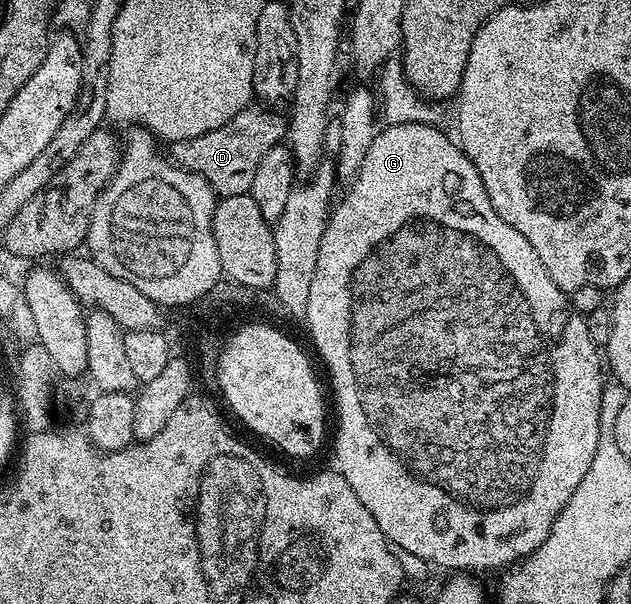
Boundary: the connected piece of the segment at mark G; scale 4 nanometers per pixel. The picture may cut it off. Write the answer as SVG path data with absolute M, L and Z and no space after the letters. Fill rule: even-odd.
M392 124L379 131L378 137L372 142L372 146L368 146L368 154L364 154L364 162L360 166L356 178L349 181L347 188L350 189L347 190L346 197L340 202L338 200L329 214L326 229L323 237L320 238L316 272L312 277L304 323L310 327L310 336L314 339L314 344L318 347L318 352L322 355L327 370L330 371L331 382L334 383L334 396L338 399L338 441L334 444L334 456L338 459L336 468L348 482L348 486L352 486L352 490L356 490L356 498L360 498L360 502L364 502L364 506L368 506L368 514L372 514L372 518L376 518L376 526L380 526L380 530L395 549L408 551L427 562L435 560L442 568L454 568L450 570L465 570L470 574L482 574L485 568L500 568L499 570L502 570L507 566L517 564L523 558L533 557L534 551L548 538L556 518L572 498L576 486L580 486L588 466L592 466L592 458L596 454L596 446L600 442L598 423L600 422L600 402L602 401L604 383L604 375L602 376L604 360L600 355L600 349L594 345L592 338L588 338L586 317L581 316L570 307L569 295L562 292L560 286L556 286L556 282L552 282L552 278L548 274L548 270L544 270L536 250L532 250L532 246L528 243L528 238L524 238L524 234L512 230L512 226L508 226L508 222L504 222L504 218L500 218L500 214L496 214L496 210L484 190L484 182L480 182L480 174L476 174L476 166L472 166L472 162L462 153L461 147L451 137L450 140L434 124Z

